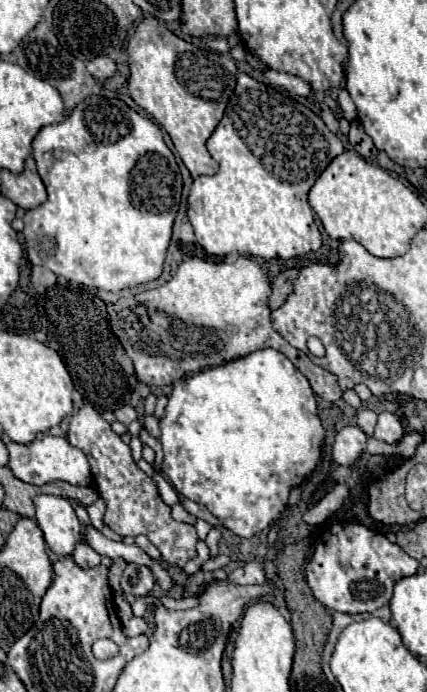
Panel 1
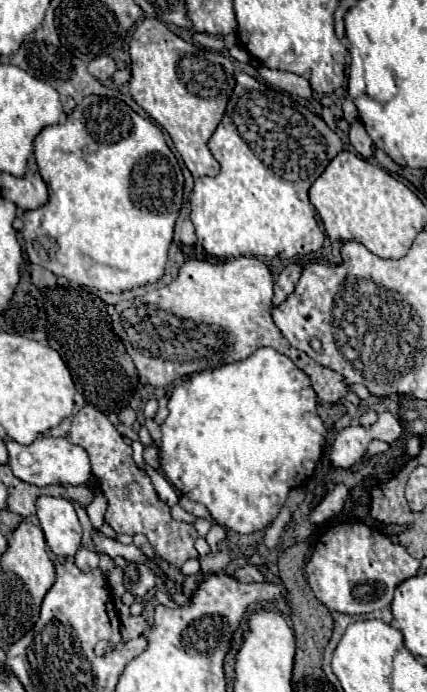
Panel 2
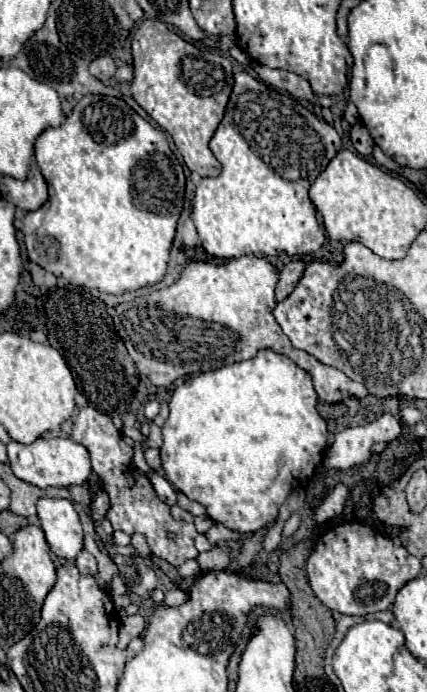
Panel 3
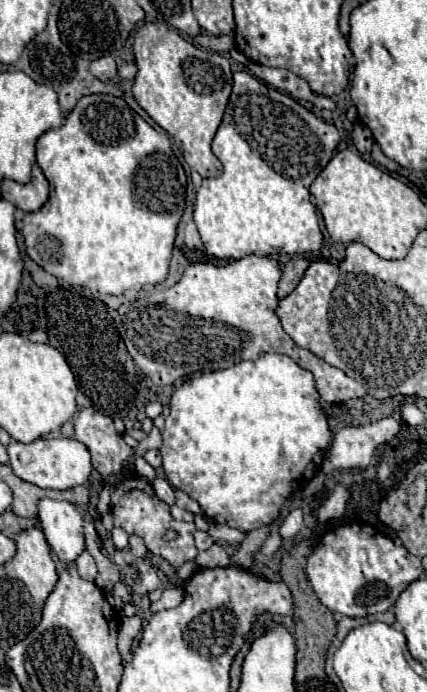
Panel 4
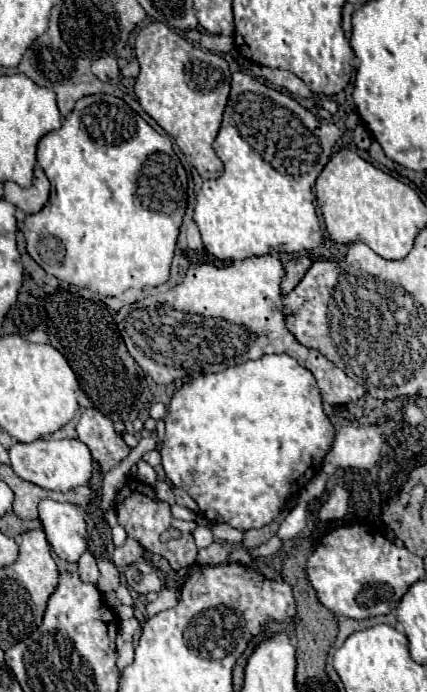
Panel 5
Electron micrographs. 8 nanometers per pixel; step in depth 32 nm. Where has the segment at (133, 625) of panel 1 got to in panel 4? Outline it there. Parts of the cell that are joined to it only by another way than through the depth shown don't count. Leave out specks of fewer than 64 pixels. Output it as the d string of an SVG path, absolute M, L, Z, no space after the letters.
M136 614L136 616L130 616L130 618L124 618L122 624L120 624L120 632L118 632L118 650L124 654L124 660L130 662L130 644L132 640L142 632L142 618Z

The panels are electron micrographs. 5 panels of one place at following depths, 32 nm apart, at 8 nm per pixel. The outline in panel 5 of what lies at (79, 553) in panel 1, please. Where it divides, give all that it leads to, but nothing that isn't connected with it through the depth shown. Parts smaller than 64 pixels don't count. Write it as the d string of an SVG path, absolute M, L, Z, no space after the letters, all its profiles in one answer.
M84 552L82 558L78 560L78 574L84 582L92 582L92 584L98 582L100 574L98 574L98 568L96 568L96 560L90 552Z

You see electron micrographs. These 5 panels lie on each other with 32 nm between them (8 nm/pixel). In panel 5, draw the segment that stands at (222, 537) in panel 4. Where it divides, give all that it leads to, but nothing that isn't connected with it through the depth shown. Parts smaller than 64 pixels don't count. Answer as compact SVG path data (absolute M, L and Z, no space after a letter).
M212 524L212 534L214 534L214 540L220 540L220 542L230 542L230 544L238 544L242 542L242 532L228 526L228 524Z

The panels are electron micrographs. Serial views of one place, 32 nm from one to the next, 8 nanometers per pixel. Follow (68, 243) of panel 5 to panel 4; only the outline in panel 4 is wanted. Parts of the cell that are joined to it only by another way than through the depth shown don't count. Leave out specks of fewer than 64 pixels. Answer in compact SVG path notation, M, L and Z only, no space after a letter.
M108 94L84 96L60 128L38 138L36 162L50 182L50 198L38 212L24 216L22 234L26 252L38 266L72 286L116 296L166 280L176 226L184 210L186 174L164 132L152 128L122 98Z

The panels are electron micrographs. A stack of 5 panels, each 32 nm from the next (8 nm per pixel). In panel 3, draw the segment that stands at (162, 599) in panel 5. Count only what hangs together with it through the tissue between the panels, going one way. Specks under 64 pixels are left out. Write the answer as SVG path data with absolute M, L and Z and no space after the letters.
M170 590L170 592L166 592L166 602L164 604L158 604L158 606L180 606L180 604L184 604L188 600L188 596L182 592L182 590Z

